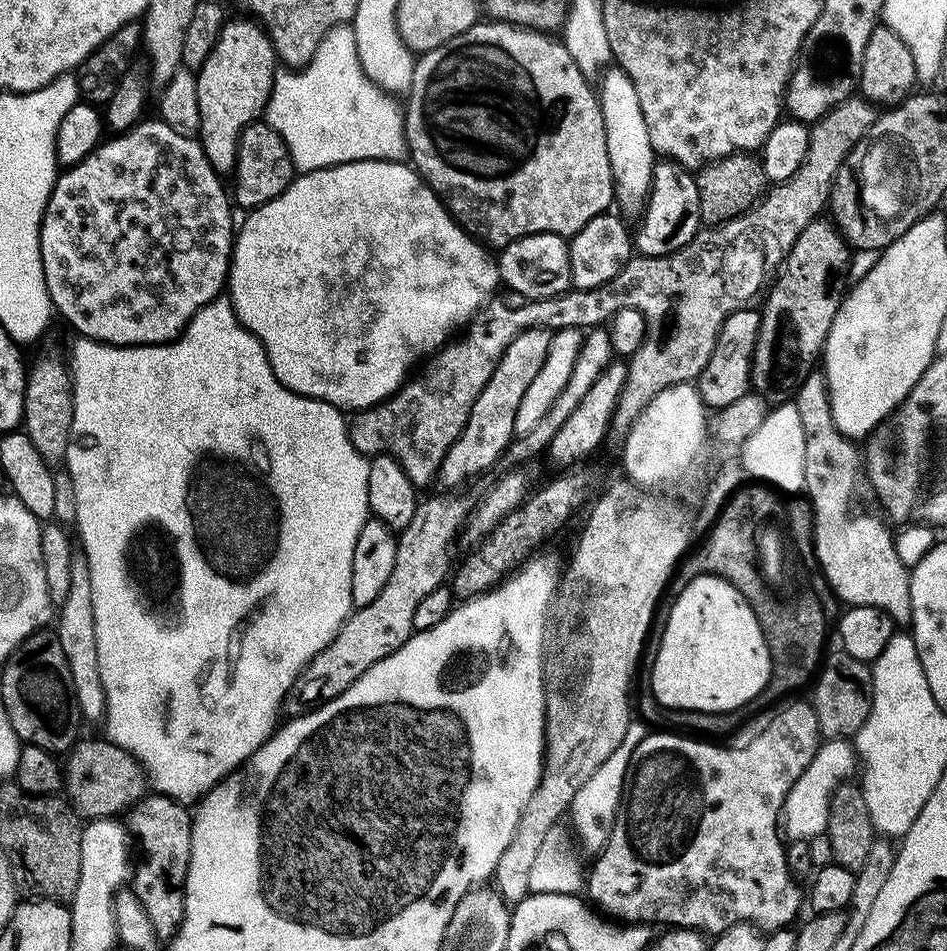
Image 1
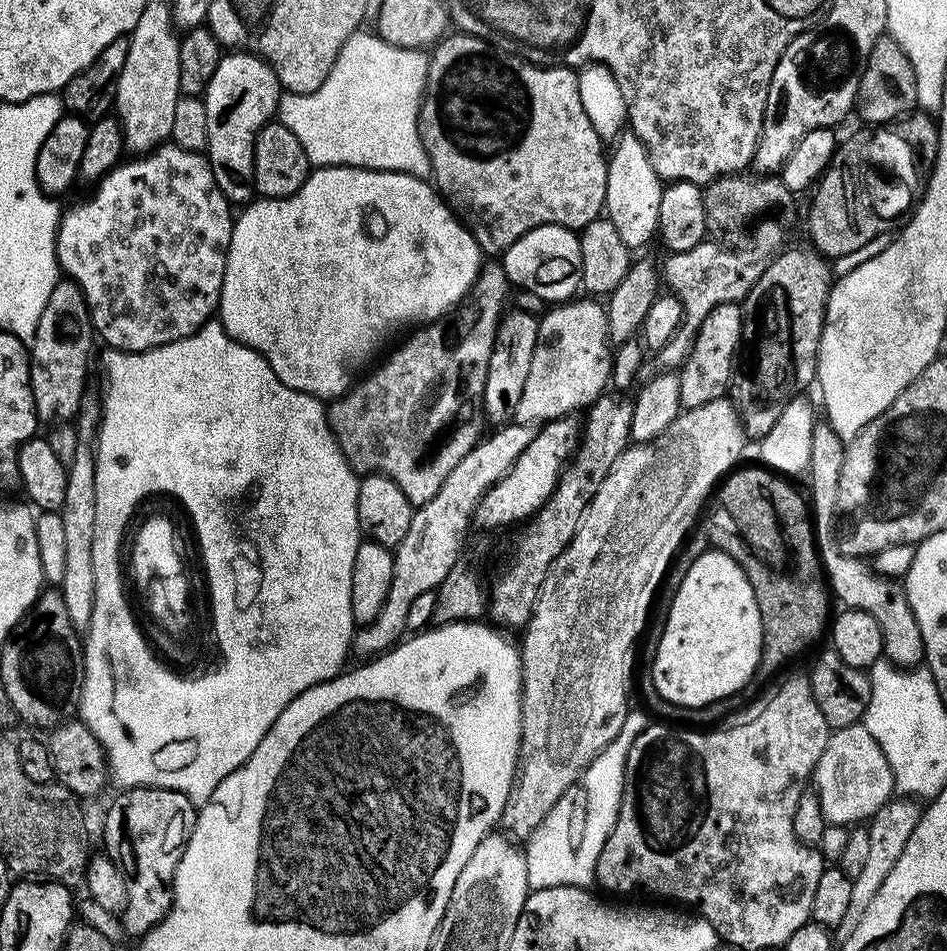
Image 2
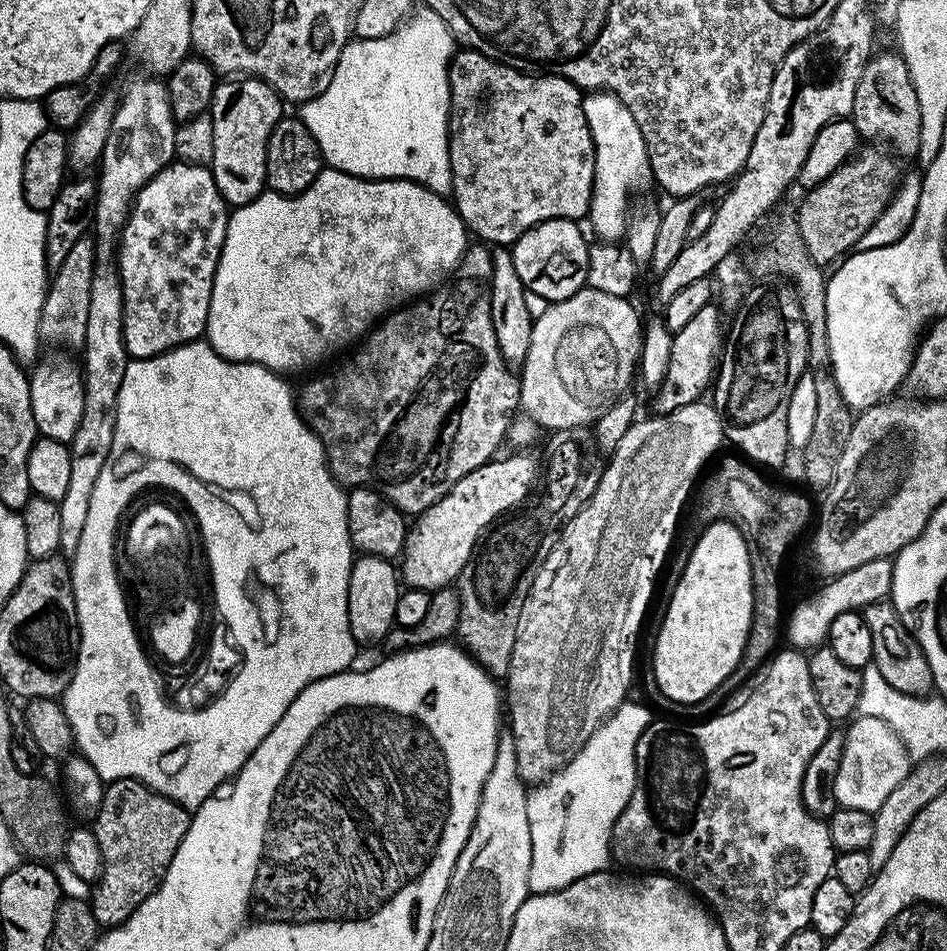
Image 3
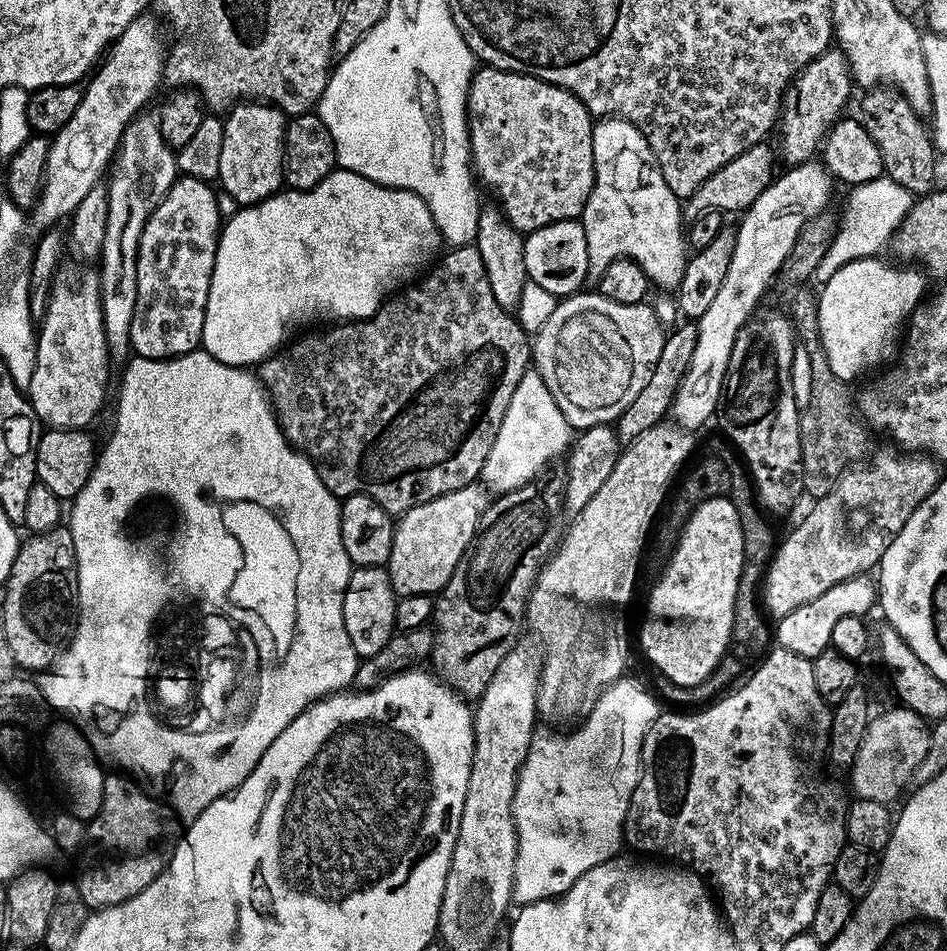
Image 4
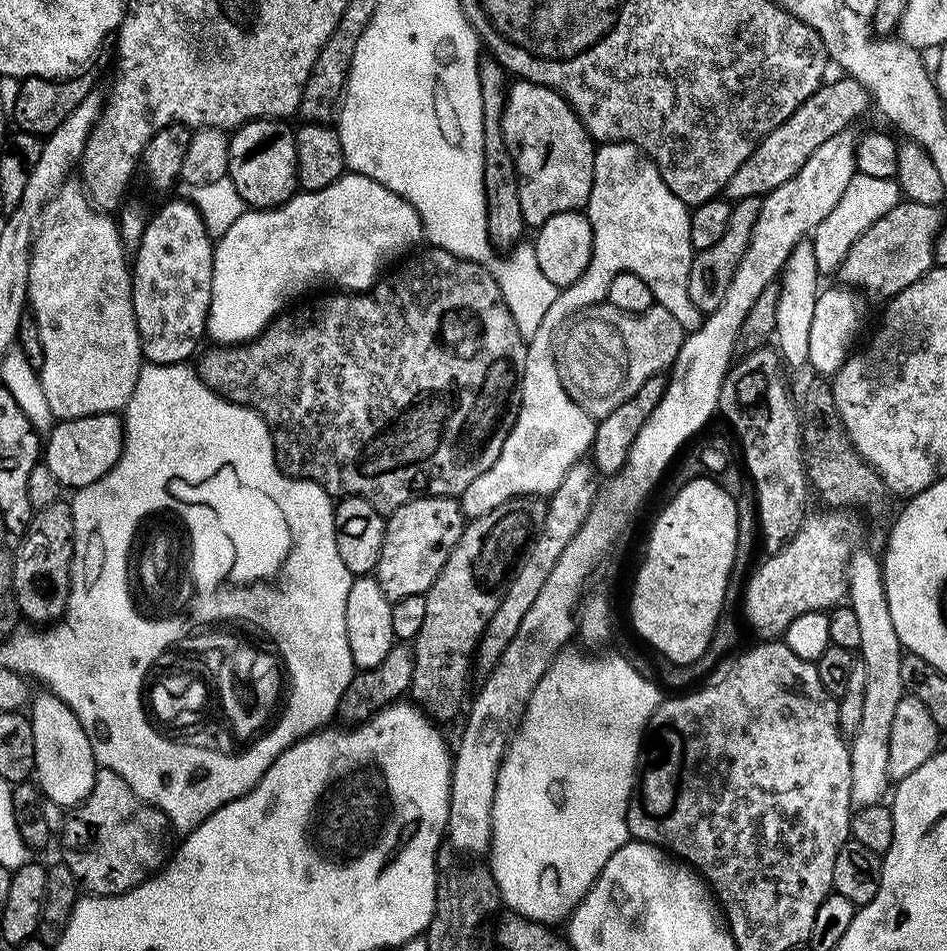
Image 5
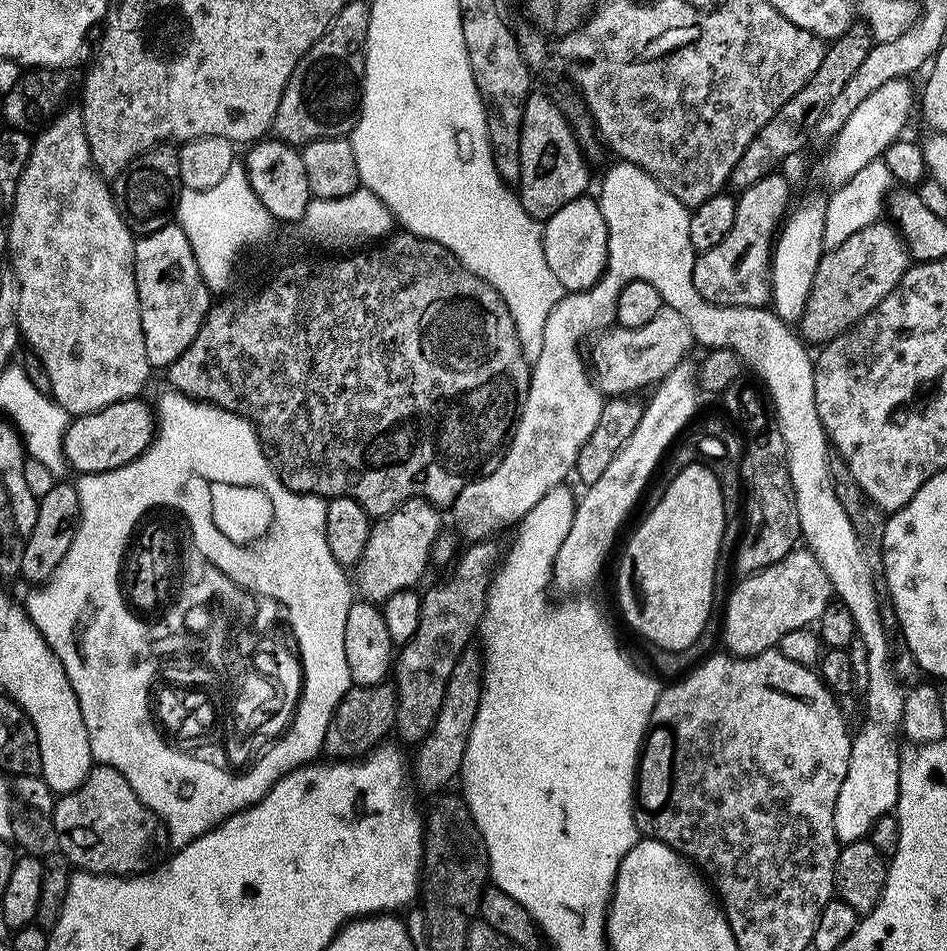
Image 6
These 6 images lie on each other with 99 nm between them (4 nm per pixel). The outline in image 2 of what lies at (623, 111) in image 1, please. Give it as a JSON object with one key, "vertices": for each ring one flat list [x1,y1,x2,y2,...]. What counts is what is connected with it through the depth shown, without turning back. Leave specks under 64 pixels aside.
{"vertices":[[623,131,613,147,608,158,605,213,607,219,617,227,622,242,630,250,637,250,653,238,656,230,659,231,664,184,650,165,649,154,641,140,633,132]]}

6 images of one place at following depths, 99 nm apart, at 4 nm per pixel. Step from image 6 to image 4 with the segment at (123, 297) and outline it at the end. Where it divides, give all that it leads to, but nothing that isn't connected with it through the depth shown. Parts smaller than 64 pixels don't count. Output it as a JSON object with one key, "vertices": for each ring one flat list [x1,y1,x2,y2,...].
{"vertices":[[76,268,56,273,36,338,34,378,26,389,29,404,41,425,84,430,100,412,108,392,108,343,100,309,100,281,87,280]]}

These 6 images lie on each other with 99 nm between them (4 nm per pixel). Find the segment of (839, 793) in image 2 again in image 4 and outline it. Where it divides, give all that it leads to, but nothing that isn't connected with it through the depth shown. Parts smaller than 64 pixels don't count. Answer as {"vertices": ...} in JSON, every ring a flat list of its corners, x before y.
{"vertices":[[903,706,895,707,881,716,873,715,869,719,866,738,862,738,856,760,850,766,855,795,887,806,892,804,891,800,901,799,900,791,903,790,904,783,912,780,912,772,918,762,926,758,930,735,924,717]]}

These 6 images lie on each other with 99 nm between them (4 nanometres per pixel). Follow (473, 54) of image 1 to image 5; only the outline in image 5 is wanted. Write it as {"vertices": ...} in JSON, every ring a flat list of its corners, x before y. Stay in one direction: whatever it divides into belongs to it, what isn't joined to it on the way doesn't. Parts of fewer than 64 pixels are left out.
{"vertices":[[517,79,515,83,509,87,508,97,504,103,504,113,502,114,502,134,506,146,510,150,510,154,514,158,514,166,518,174,518,194,522,202,522,218,525,225,529,229,538,230,546,222,550,222,550,218,554,218,554,214,562,214,563,212,579,212,585,207,590,198,590,190,594,182,594,158,596,157,597,145,594,143,591,134,584,129,584,124,576,116,576,111,572,109,571,104,560,95,554,88,547,88,545,84,535,84,529,80]]}

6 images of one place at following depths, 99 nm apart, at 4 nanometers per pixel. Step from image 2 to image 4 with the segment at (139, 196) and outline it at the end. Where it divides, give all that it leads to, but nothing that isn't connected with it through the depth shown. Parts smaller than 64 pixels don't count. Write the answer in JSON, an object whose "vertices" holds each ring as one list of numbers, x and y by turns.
{"vertices":[[181,175,172,183,162,202,150,214,142,230,136,259,138,298,134,302,134,318,130,322,131,351,136,356,151,360,170,360,174,356,187,356,201,347,206,322,206,302,214,274,216,245,222,231,222,217,216,205,217,193,206,180]]}

